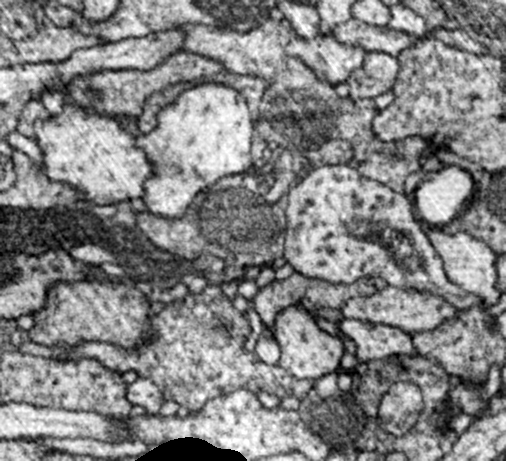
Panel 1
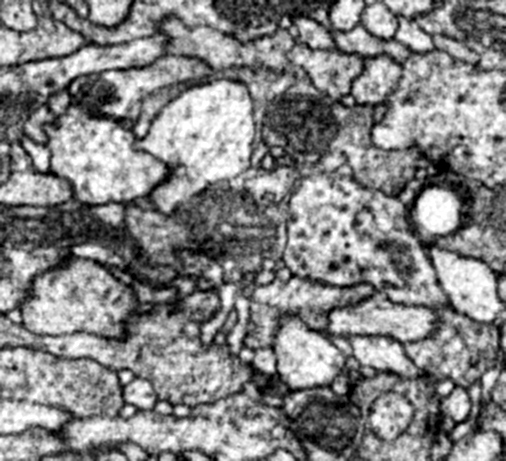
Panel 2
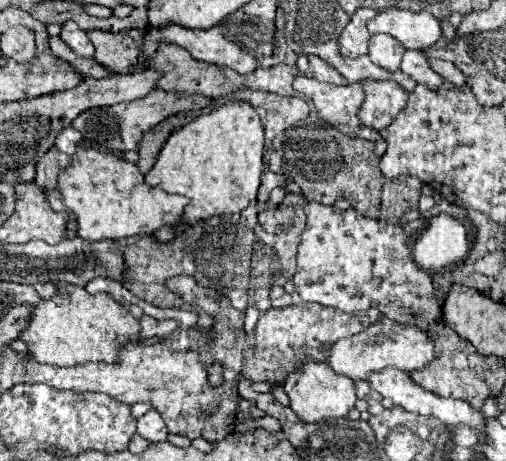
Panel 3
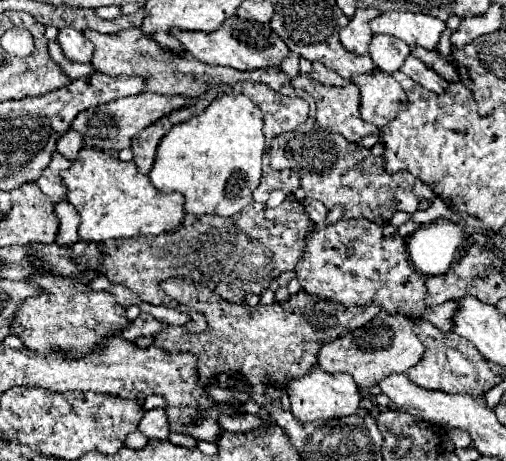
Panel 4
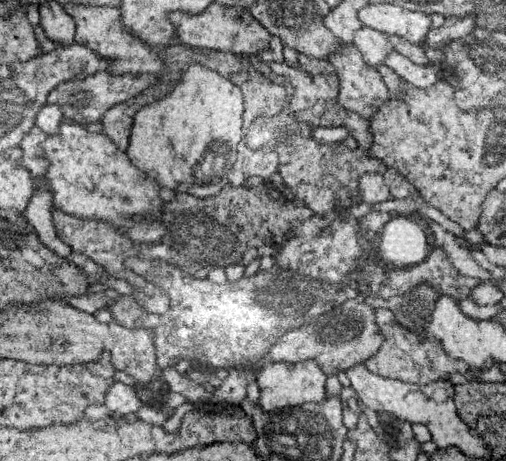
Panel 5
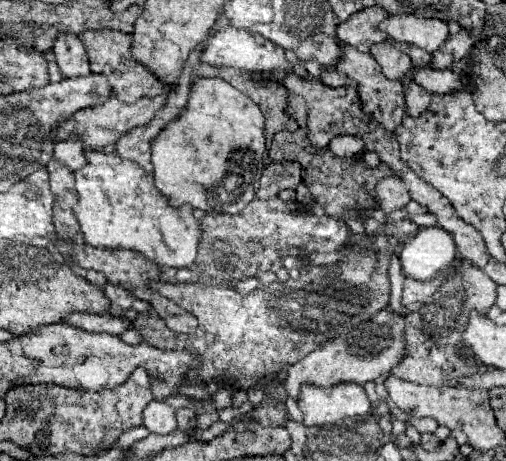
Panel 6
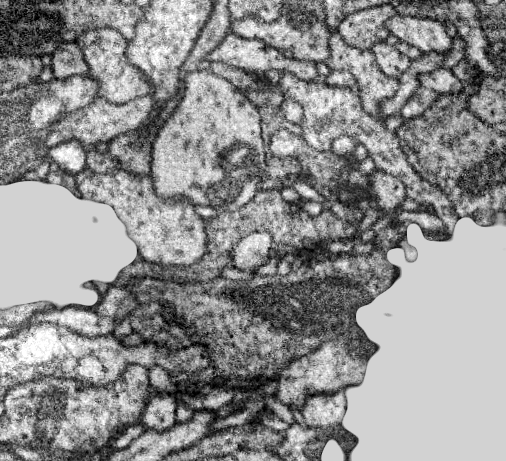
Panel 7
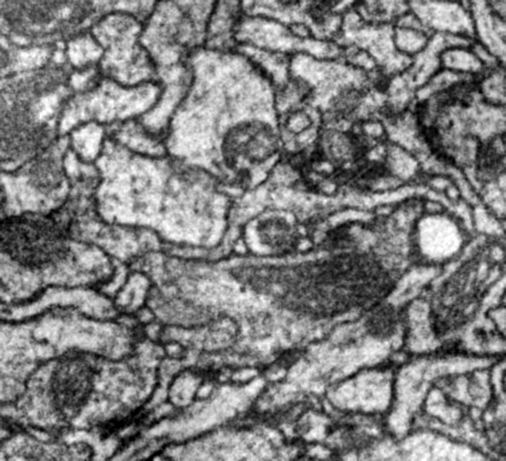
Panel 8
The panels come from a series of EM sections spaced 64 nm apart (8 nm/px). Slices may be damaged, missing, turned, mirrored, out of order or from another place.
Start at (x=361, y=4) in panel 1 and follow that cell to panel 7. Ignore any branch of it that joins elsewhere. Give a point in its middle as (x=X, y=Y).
(x=392, y=63)

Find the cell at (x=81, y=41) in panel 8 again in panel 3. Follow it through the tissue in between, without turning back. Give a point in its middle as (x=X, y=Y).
(x=76, y=39)

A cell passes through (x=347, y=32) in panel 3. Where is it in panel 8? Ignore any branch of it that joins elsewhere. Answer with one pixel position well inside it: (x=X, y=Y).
(x=383, y=6)

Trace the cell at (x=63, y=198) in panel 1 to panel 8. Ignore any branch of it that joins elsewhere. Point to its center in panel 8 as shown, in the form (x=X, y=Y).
(x=40, y=187)

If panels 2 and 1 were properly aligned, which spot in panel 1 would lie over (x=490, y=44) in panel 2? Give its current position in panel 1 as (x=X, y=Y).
(x=483, y=30)

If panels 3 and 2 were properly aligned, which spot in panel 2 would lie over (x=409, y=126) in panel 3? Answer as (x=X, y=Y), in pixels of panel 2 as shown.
(x=402, y=96)

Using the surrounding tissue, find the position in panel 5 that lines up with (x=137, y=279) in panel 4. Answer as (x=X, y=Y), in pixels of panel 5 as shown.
(x=108, y=255)

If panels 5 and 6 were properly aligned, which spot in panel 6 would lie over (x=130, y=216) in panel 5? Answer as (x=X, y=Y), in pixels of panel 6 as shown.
(x=157, y=239)

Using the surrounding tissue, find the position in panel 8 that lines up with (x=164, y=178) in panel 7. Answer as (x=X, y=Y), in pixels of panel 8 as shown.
(x=182, y=160)

